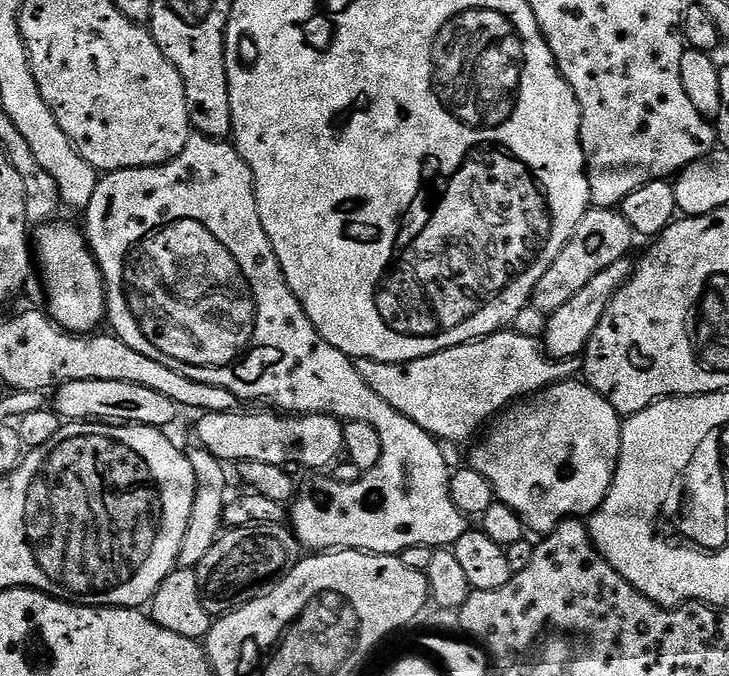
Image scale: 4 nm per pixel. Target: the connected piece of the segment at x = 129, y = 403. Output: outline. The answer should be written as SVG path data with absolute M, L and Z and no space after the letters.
M66 382L62 387L55 389L56 404L54 411L64 422L107 422L117 426L125 424L144 424L148 428L167 429L167 424L176 420L178 405L170 402L170 398L157 394L147 386L134 386L130 382Z

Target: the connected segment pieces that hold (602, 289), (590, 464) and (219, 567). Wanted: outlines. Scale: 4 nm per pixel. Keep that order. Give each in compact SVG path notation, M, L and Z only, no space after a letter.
M628 258L614 262L614 266L606 266L606 270L594 274L594 278L590 278L590 282L586 282L586 286L566 302L566 306L551 312L542 337L544 355L555 361L576 360L598 328L598 322L602 320L602 314L606 314L606 306L610 306L616 291L632 277L633 267L633 261Z
M579 379L562 380L558 384L543 388L541 392L535 393L531 398L525 398L505 408L499 416L495 417L494 423L483 433L484 440L477 439L475 441L477 444L476 449L472 452L470 467L478 470L478 474L482 474L482 478L486 478L486 482L490 482L493 497L499 503L510 506L510 510L517 512L531 531L533 528L534 531L540 532L539 534L547 534L553 532L566 519L588 518L600 509L607 491L610 490L611 483L614 482L615 468L618 466L619 460L621 427L622 417L614 410L614 406L610 406L606 396L598 394L587 382L581 382Z
M254 524L250 528L227 529L196 568L202 606L206 606L213 618L235 613L284 579L301 559L302 545L291 527L284 524Z

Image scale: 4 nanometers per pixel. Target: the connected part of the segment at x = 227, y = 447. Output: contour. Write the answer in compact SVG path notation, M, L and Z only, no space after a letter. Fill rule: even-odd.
M205 412L196 424L196 441L221 462L262 462L284 468L301 464L304 468L335 465L344 450L344 424L326 412L277 414L272 412Z

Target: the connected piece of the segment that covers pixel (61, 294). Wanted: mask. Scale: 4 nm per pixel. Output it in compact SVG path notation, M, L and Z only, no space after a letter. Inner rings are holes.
M56 220L53 224L44 224L34 232L34 260L42 277L42 287L46 293L46 311L55 324L60 324L68 332L92 334L106 320L108 299L104 296L104 279L100 273L98 262L94 258L92 248L88 245L83 231L64 220Z

